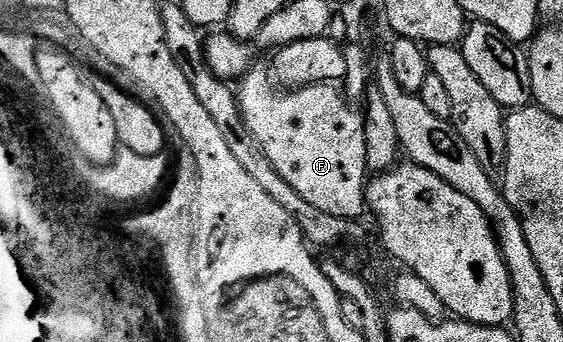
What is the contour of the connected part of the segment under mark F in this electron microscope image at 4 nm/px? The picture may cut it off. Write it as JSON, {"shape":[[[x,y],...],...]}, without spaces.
{"shape":[[[249,66],[239,80],[236,99],[250,133],[266,157],[270,157],[270,165],[314,209],[359,220],[359,215],[366,211],[366,184],[370,179],[363,114],[332,88],[335,86],[314,83],[310,87],[281,89],[265,68],[264,72],[256,66]]]}

